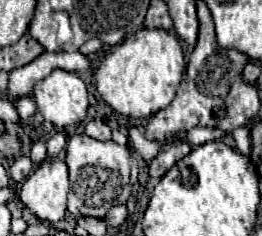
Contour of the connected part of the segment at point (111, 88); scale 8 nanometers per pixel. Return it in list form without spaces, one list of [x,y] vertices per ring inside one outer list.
[[[142,28],[106,54],[94,74],[94,80],[102,100],[118,114],[148,118],[172,102],[184,72],[186,62],[178,38],[162,28]]]

